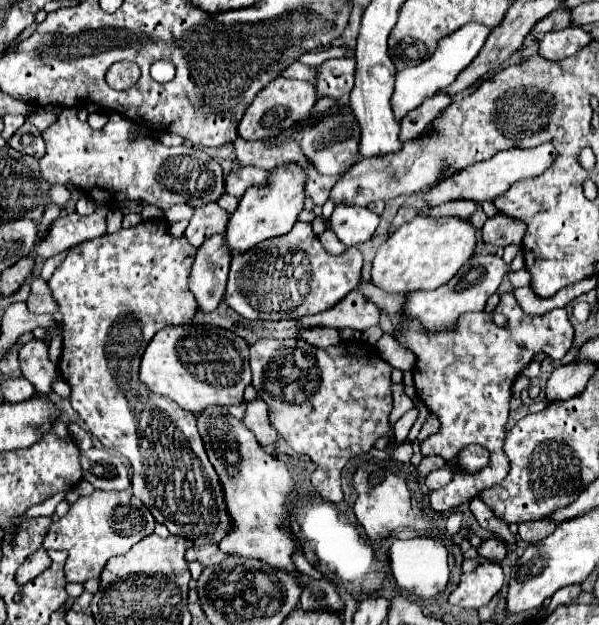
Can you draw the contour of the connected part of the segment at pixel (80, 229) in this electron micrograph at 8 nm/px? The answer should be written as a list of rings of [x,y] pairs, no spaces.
[[[96,202],[96,210],[90,216],[80,216],[78,212],[58,216],[44,238],[40,238],[34,246],[38,258],[48,260],[74,244],[80,244],[90,238],[98,238],[106,234],[106,214],[108,206]]]

